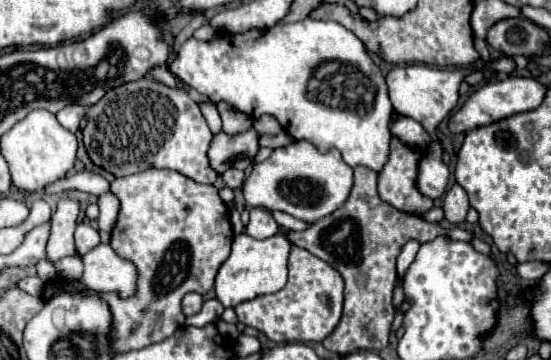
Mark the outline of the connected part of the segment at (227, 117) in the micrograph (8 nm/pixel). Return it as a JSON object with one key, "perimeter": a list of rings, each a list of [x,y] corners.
{"perimeter":[[[218,103],[218,111],[227,134],[244,133],[253,126],[253,119],[226,103]]]}

